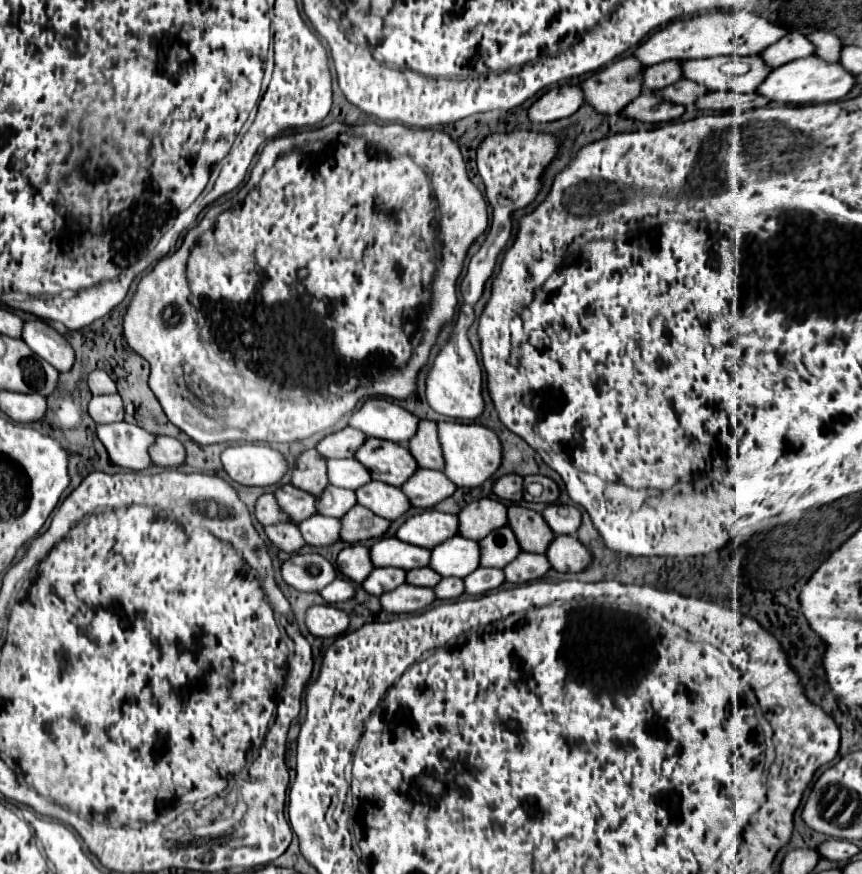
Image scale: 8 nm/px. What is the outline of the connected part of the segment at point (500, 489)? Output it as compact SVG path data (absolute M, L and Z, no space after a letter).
M514 473L504 475L502 479L498 479L498 481L494 483L494 493L496 493L500 499L504 499L504 501L520 503L520 501L522 501L522 491L524 491L522 481L524 481L524 479L522 479L520 475L514 475Z

